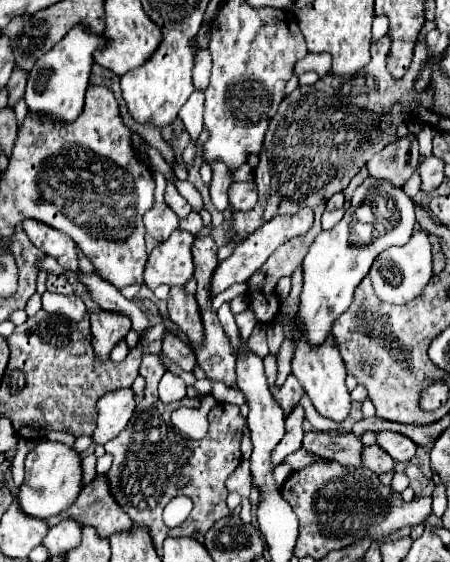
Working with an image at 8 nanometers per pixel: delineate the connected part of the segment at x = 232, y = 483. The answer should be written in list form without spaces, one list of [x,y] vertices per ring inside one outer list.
[[[243,460],[237,470],[231,474],[231,478],[227,480],[227,490],[229,492],[237,492],[241,496],[249,496],[251,490],[251,472],[249,472],[249,462]]]

